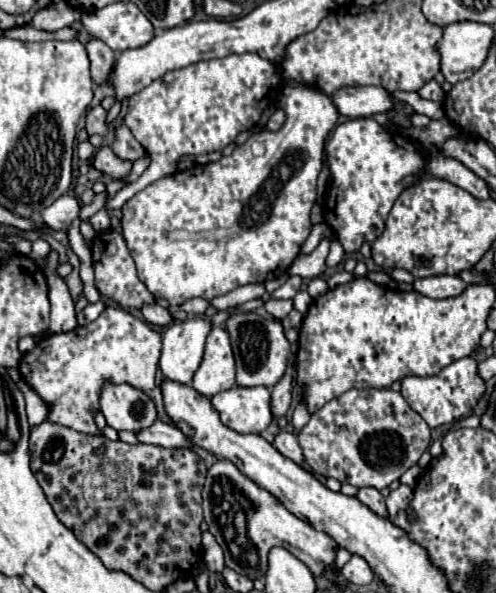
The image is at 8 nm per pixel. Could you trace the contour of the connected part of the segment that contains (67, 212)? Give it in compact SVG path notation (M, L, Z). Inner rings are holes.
M63 194L59 200L55 200L51 206L47 206L41 216L43 222L49 224L55 230L67 230L71 226L71 222L79 216L79 202L75 196L71 194Z

